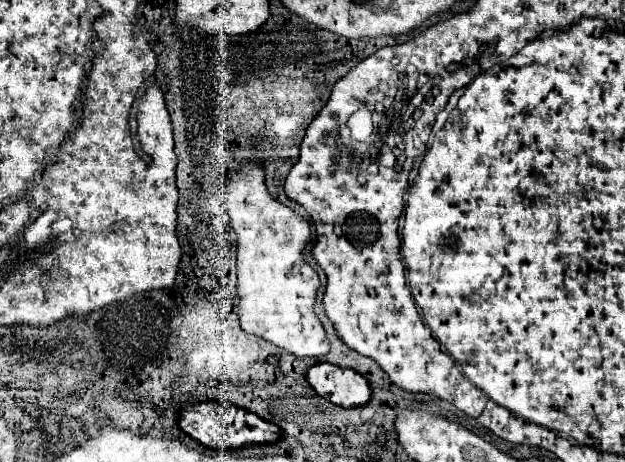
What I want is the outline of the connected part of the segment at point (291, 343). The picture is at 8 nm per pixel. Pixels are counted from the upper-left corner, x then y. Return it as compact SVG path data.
M244 165L226 177L226 209L238 235L236 289L240 303L236 313L242 331L258 335L294 357L324 357L330 343L314 313L320 279L302 257L302 249L310 243L310 225L266 191L260 165Z

